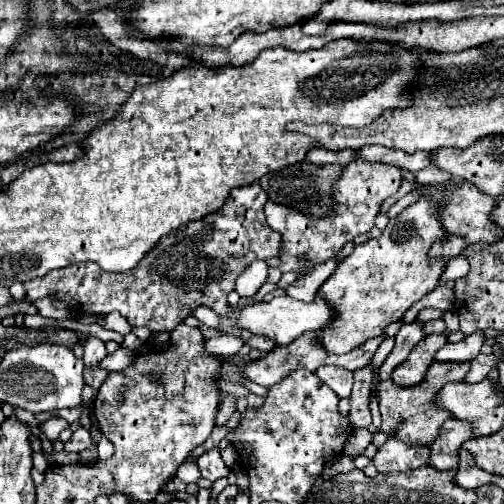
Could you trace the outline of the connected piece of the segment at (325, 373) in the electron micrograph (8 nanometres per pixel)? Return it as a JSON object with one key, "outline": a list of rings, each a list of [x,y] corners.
{"outline":[[[321,366],[315,372],[329,388],[335,390],[335,394],[349,396],[351,388],[353,388],[353,372],[341,368],[341,366]]]}

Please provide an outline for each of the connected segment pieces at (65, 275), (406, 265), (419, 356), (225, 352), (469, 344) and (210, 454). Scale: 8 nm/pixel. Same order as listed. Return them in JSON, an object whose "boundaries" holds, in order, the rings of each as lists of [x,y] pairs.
{"boundaries":[[[[261,184],[245,186],[243,190],[233,190],[229,196],[229,202],[219,210],[213,212],[197,222],[189,222],[177,232],[167,234],[157,242],[155,250],[151,250],[131,272],[125,274],[105,274],[97,264],[93,262],[79,262],[61,270],[53,270],[43,278],[29,280],[25,284],[27,298],[37,300],[43,296],[57,296],[59,300],[67,302],[77,312],[91,312],[97,316],[109,314],[109,312],[121,312],[129,320],[131,326],[145,326],[151,332],[155,330],[167,330],[171,332],[175,326],[179,326],[187,316],[193,314],[195,308],[207,306],[219,316],[233,316],[233,308],[227,302],[227,296],[235,290],[237,276],[253,262],[253,260],[269,260],[279,256],[281,252],[281,234],[271,230],[263,216],[263,206],[267,202],[267,192],[261,188]]],[[[421,198],[407,206],[399,216],[389,220],[379,238],[357,244],[351,256],[321,284],[319,294],[337,310],[337,318],[331,326],[323,328],[321,338],[329,352],[345,354],[365,340],[383,334],[391,322],[397,322],[415,302],[437,288],[447,258],[435,258],[429,252],[435,242],[449,238],[449,232],[441,224],[439,208],[439,202],[433,198]]],[[[445,334],[425,336],[409,354],[409,358],[393,370],[393,382],[399,386],[417,386],[425,382],[425,374],[433,364],[433,354],[447,342]]],[[[223,334],[223,336],[217,336],[217,338],[205,340],[205,352],[217,354],[217,356],[233,356],[243,348],[243,344],[245,344],[243,338],[233,336],[233,334],[231,336]]],[[[475,332],[475,334],[467,336],[467,338],[463,338],[461,342],[457,342],[457,344],[447,342],[435,354],[435,360],[439,360],[439,362],[469,362],[481,352],[483,344],[485,344],[483,332]]],[[[207,450],[203,456],[197,458],[197,466],[199,466],[201,476],[211,480],[211,482],[215,482],[215,480],[229,474],[229,468],[225,466],[219,450]]]]}

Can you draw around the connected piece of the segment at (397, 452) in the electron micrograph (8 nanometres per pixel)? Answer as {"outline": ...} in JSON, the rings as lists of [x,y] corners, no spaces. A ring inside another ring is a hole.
{"outline":[[[389,436],[387,442],[377,450],[373,464],[381,474],[407,472],[413,468],[423,468],[431,460],[431,450],[425,444],[405,444],[399,438]]]}

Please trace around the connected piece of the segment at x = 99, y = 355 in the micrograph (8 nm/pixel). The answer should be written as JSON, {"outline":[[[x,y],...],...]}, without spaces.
{"outline":[[[87,338],[87,342],[83,346],[85,346],[85,356],[83,356],[85,368],[97,368],[97,364],[107,356],[103,340],[99,340],[99,338]]]}

